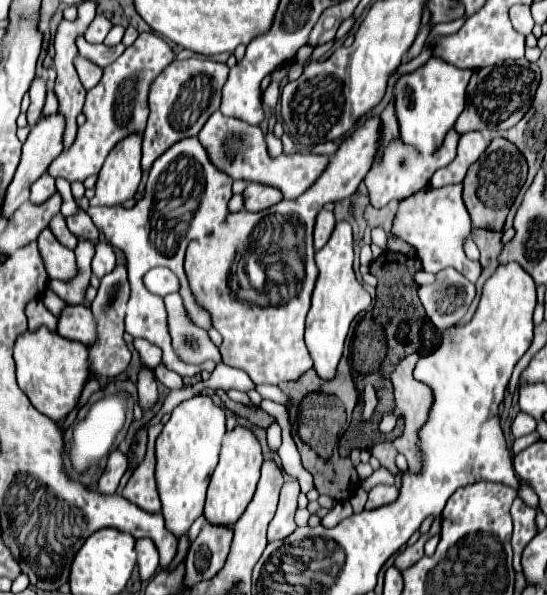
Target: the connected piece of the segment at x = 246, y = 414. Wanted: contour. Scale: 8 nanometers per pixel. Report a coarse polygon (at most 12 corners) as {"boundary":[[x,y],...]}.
{"boundary":[[216,390],[223,405],[254,425],[268,428],[274,422],[260,408],[230,400],[223,390]]}

